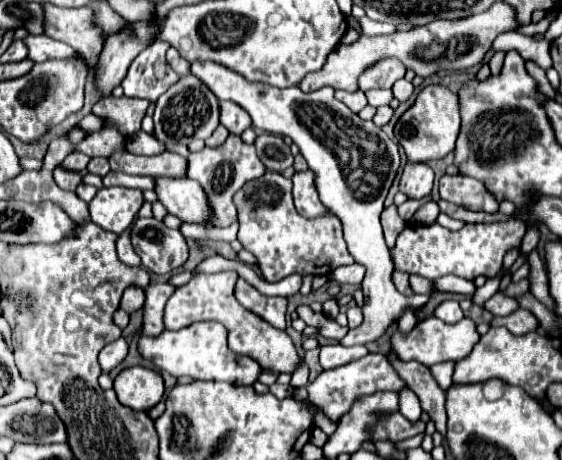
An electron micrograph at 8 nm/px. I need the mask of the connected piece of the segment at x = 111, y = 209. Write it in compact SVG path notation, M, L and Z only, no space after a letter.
M111 186L97 190L95 198L89 202L91 220L103 230L121 234L127 230L143 204L143 190Z

